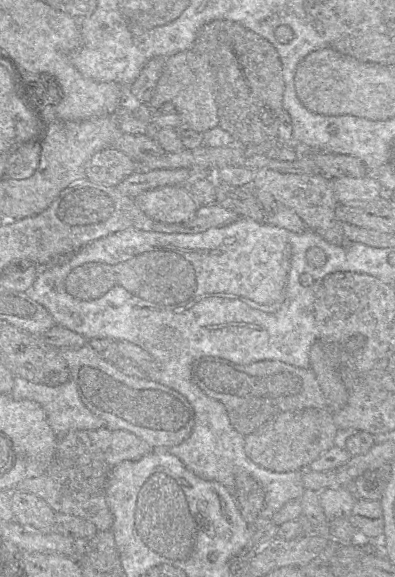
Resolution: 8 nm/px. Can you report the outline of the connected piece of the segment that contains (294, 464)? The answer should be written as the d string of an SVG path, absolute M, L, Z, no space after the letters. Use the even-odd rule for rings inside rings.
M329 409L282 412L245 436L245 453L255 464L271 471L307 469L310 463L334 446L337 429Z

